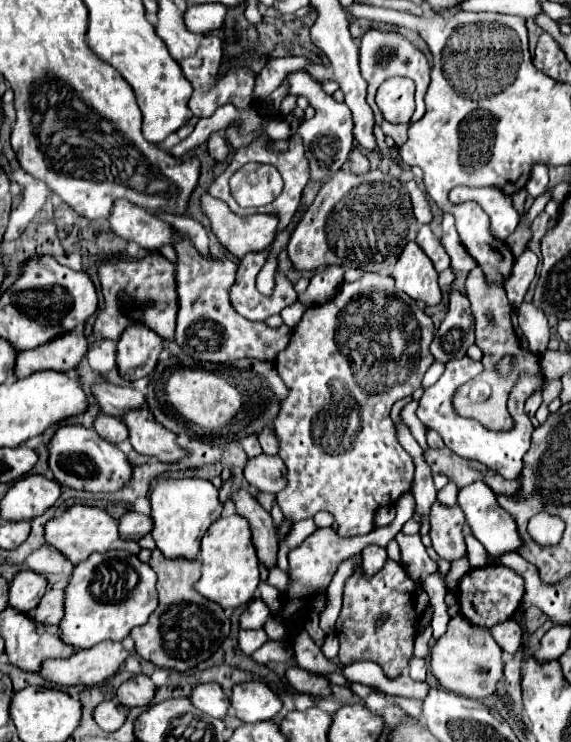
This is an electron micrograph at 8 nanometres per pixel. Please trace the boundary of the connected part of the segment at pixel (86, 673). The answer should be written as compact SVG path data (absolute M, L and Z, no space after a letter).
M101 642L93 648L79 650L67 660L47 660L41 674L61 686L93 686L111 678L127 660L129 650L121 642Z

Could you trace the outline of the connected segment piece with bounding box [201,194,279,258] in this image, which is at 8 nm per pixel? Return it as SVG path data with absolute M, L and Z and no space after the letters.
M203 194L203 196L201 196L201 204L203 204L205 214L207 214L209 220L211 220L211 230L215 232L215 236L219 238L221 245L238 258L246 255L247 249L250 249L252 252L267 250L269 244L271 244L273 238L275 238L275 232L277 232L277 226L279 226L277 214L237 216L237 214L231 212L231 208L229 208L225 202L221 202L221 200L217 200L217 198L209 196L209 194Z

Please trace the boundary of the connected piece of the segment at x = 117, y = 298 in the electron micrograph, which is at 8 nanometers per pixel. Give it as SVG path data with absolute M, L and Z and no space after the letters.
M151 252L141 260L119 260L99 266L99 280L103 292L103 310L97 314L93 332L103 338L117 340L131 324L145 324L163 340L173 340L177 318L177 292L175 292L175 266L161 254Z

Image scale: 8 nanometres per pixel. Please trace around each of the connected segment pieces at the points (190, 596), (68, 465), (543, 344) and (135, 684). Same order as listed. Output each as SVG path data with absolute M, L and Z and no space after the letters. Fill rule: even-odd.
M161 550L151 552L149 566L157 574L157 592L159 592L159 606L149 618L147 624L137 626L131 630L135 640L135 650L141 658L163 666L173 668L179 672L191 670L199 662L207 660L221 642L229 636L229 618L225 610L207 598L203 598L195 590L195 582L201 578L201 562L185 562L185 560L169 560L161 554ZM211 648L211 650L207 650Z
M61 426L49 442L49 468L61 486L87 492L119 492L133 476L127 456L97 436L93 428Z
M531 302L519 306L517 316L519 316L519 326L529 342L531 354L535 354L535 356L543 354L547 350L547 342L549 342L547 316L541 310L537 310Z
M137 674L117 688L117 698L127 708L149 706L155 696L155 690L157 690L157 686L153 684L153 680L147 674Z

